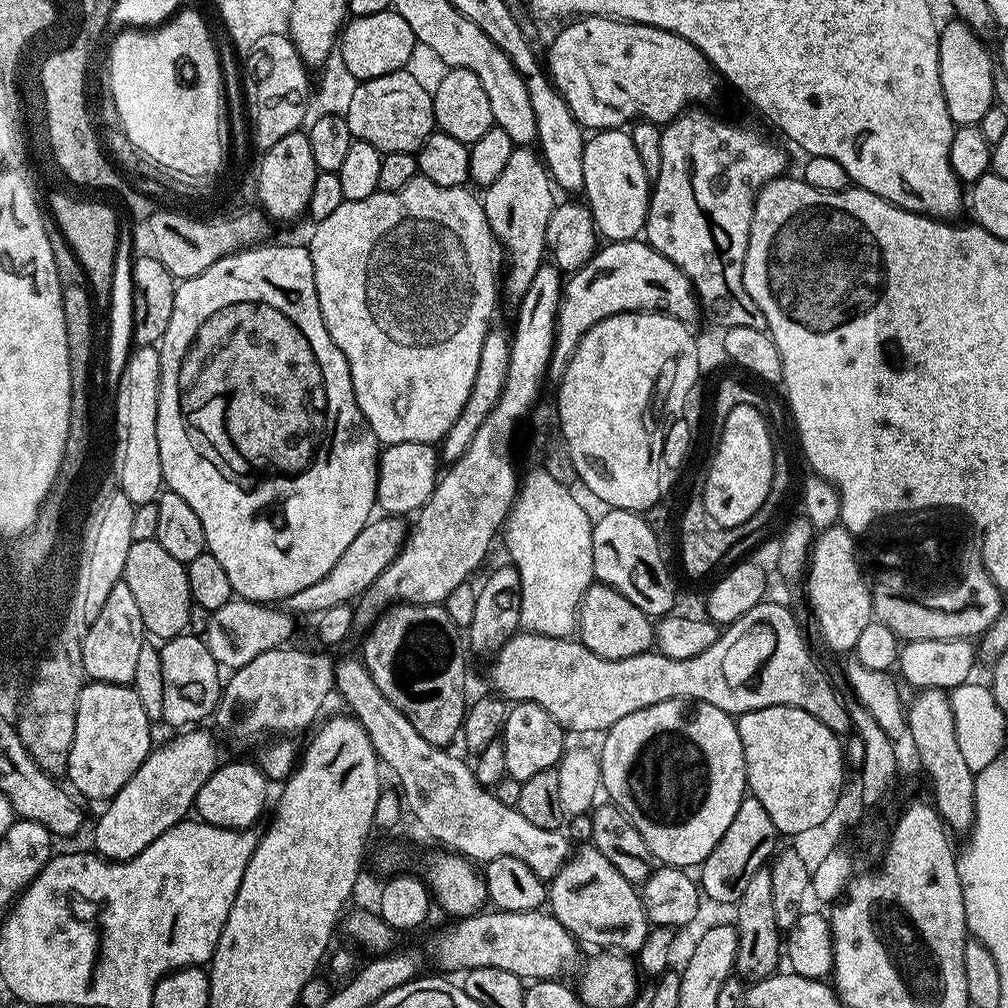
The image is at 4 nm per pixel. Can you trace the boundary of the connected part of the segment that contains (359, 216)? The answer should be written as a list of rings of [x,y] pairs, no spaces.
[[[416,175],[402,190],[397,192],[381,192],[377,190],[370,198],[361,200],[345,200],[330,218],[319,221],[312,232],[310,251],[314,262],[314,286],[318,290],[318,306],[322,310],[322,318],[326,322],[326,330],[330,330],[330,338],[342,350],[346,362],[350,366],[350,378],[354,386],[354,398],[381,445],[387,446],[398,442],[422,442],[435,445],[443,441],[444,436],[458,422],[458,414],[462,414],[462,406],[466,406],[466,398],[470,398],[470,390],[474,386],[474,374],[478,374],[478,362],[482,358],[482,342],[488,329],[493,327],[492,315],[496,312],[496,292],[498,296],[498,272],[492,269],[492,248],[494,237],[488,219],[484,213],[481,197],[475,191],[467,192],[467,187],[451,188],[438,186],[425,176]]]

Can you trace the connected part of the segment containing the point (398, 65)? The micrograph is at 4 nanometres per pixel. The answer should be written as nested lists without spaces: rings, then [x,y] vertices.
[[[394,10],[369,16],[352,16],[338,37],[338,53],[358,81],[373,80],[382,74],[401,71],[415,48],[418,48],[418,41],[414,30],[410,30],[406,18]]]

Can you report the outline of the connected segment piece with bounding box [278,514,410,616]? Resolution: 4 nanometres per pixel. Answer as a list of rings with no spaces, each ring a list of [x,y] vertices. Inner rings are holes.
[[[387,514],[375,517],[370,520],[361,533],[350,542],[349,548],[338,558],[334,568],[326,578],[319,579],[312,586],[292,594],[289,598],[279,601],[279,608],[294,616],[302,614],[317,615],[322,610],[343,603],[351,603],[363,596],[366,589],[377,581],[383,570],[392,564],[410,531],[409,523],[405,517],[390,516]]]

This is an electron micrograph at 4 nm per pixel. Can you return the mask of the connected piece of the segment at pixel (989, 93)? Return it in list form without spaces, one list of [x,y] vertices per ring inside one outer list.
[[[958,19],[951,23],[940,28],[940,81],[946,110],[950,110],[953,125],[979,125],[982,114],[994,106],[994,56],[988,53],[989,45],[970,25]]]

